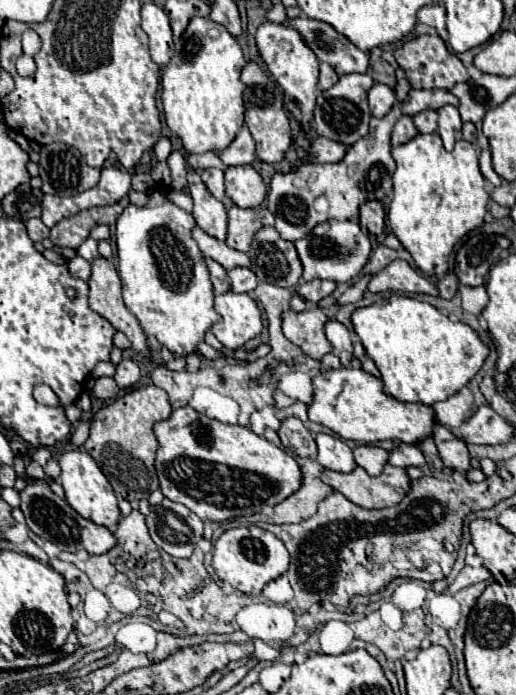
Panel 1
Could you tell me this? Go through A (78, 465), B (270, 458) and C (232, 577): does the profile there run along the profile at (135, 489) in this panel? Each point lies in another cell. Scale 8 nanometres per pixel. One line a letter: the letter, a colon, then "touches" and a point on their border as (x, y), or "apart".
A: touches (101, 471)
B: touches (159, 446)
C: apart

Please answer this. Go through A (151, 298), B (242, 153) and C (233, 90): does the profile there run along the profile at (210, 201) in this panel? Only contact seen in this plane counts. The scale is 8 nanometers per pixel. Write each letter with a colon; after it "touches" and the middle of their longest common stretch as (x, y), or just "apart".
A: touches (194, 218)
B: apart
C: apart

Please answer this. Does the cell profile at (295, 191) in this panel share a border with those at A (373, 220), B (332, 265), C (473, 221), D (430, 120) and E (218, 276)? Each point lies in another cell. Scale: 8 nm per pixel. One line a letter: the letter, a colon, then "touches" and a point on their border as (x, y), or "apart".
A: touches (363, 202)
B: touches (324, 222)
C: touches (393, 171)
D: touches (425, 109)
E: apart

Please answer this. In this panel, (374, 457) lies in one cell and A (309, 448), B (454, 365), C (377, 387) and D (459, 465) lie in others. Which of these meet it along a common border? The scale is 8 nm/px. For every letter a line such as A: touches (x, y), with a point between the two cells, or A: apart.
A: apart
B: apart
C: touches (366, 443)
D: apart

